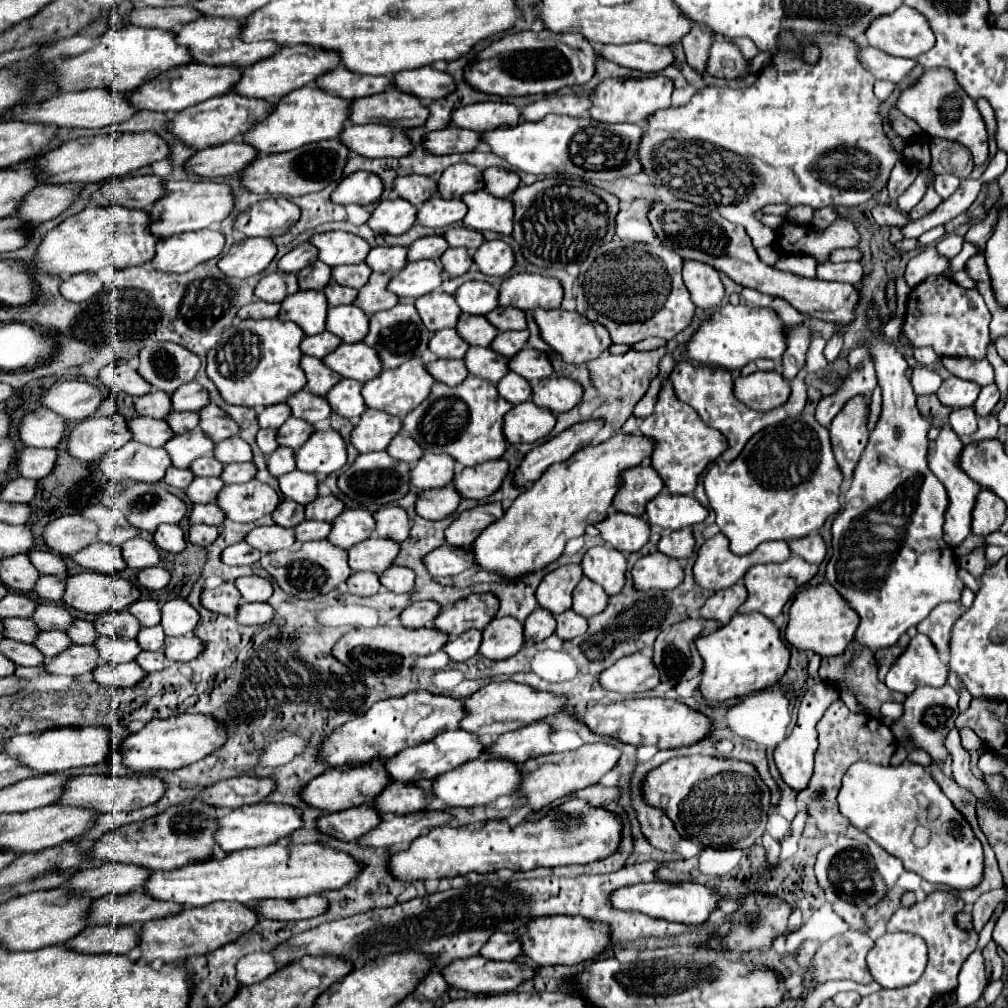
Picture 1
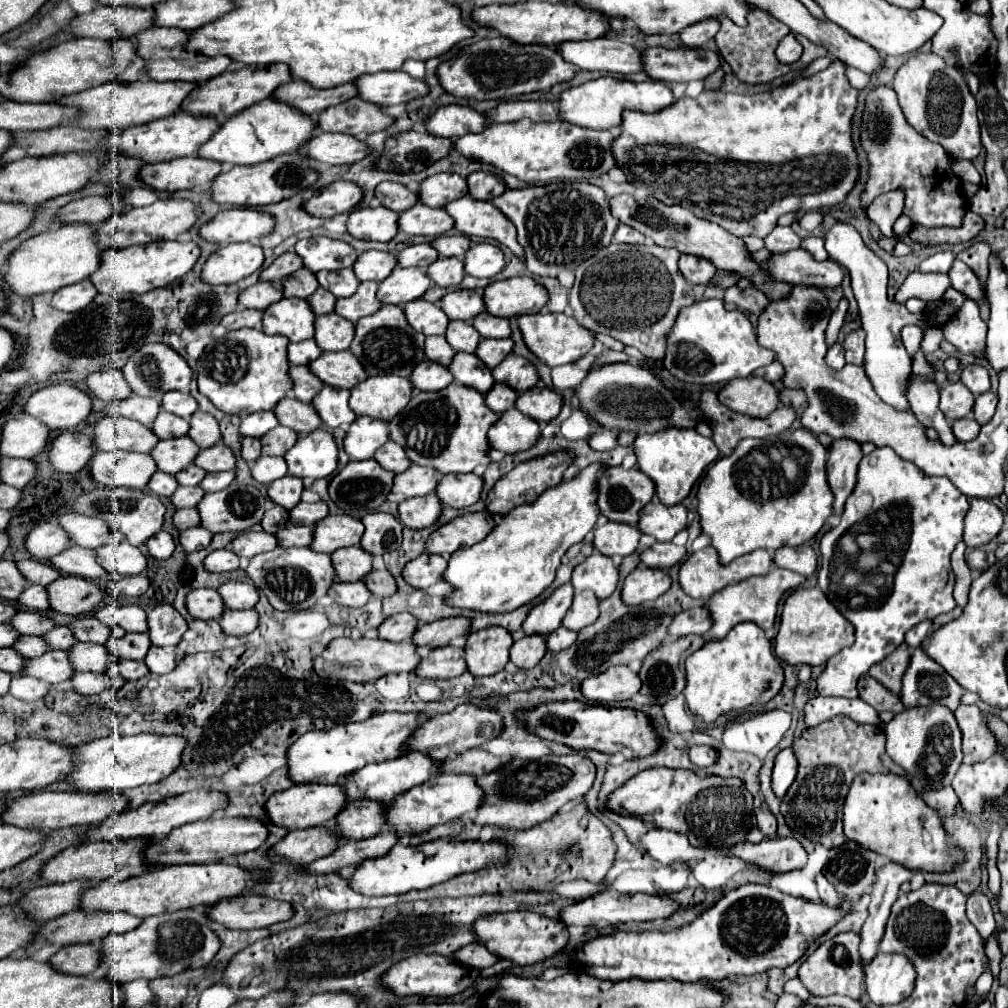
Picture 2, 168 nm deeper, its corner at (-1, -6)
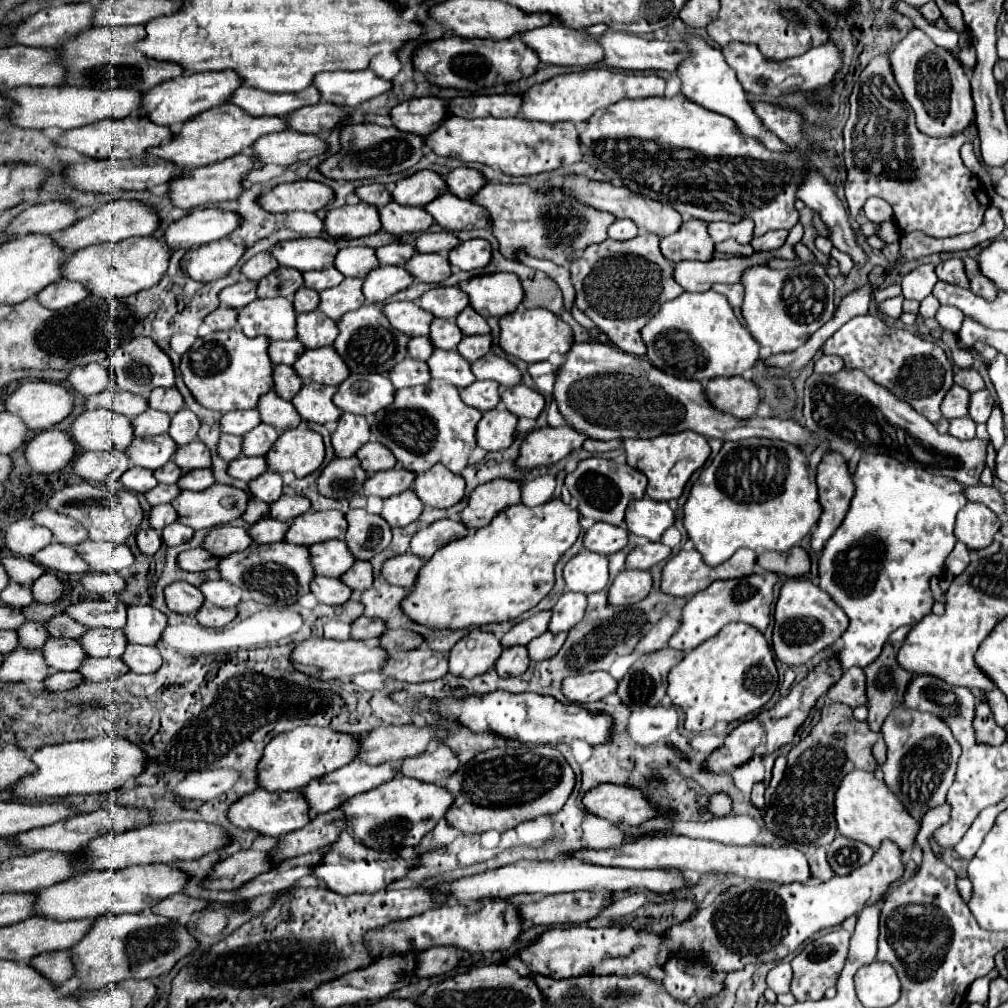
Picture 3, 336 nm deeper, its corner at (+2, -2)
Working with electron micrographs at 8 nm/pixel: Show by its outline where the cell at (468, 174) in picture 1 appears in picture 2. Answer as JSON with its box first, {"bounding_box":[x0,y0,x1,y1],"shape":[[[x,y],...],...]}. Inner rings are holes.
{"bounding_box":[418,173,468,207],"shape":[[[438,173],[432,177],[426,177],[420,183],[418,201],[428,207],[444,207],[452,199],[458,199],[468,193],[466,179],[452,173]]]}

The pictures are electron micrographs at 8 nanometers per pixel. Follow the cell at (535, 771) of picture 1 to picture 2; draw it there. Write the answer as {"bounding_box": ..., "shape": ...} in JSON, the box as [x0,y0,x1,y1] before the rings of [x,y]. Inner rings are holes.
{"bounding_box":[472,755,596,829],"shape":[[[546,755],[536,761],[512,759],[496,771],[476,779],[476,785],[484,791],[484,799],[478,807],[478,815],[472,819],[476,825],[496,825],[502,829],[530,829],[572,801],[586,795],[594,783],[596,769],[588,757],[578,755]]]}

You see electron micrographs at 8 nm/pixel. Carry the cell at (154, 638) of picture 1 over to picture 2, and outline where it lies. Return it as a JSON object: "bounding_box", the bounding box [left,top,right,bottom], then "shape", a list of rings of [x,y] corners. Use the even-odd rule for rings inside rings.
{"bounding_box":[108,633,148,661],"shape":[[[126,633],[122,637],[112,637],[108,641],[108,649],[112,659],[134,659],[142,661],[148,651],[148,635],[146,633]]]}

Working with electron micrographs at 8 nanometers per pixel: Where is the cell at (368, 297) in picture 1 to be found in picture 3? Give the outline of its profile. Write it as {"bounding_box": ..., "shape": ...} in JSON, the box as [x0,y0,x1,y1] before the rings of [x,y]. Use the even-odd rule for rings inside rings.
{"bounding_box":[319,277,365,319],"shape":[[[347,277],[341,285],[337,287],[331,287],[331,289],[325,289],[321,291],[321,303],[319,303],[319,309],[331,317],[331,319],[341,319],[345,313],[349,311],[355,311],[357,307],[361,307],[365,301],[365,297],[361,295],[361,279],[351,279]]]}

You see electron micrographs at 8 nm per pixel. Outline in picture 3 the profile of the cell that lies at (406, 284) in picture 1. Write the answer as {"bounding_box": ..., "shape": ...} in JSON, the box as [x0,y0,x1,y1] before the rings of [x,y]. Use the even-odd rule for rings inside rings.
{"bounding_box":[363,267,413,303],"shape":[[[377,267],[363,281],[365,303],[383,303],[411,283],[413,275],[405,267]]]}

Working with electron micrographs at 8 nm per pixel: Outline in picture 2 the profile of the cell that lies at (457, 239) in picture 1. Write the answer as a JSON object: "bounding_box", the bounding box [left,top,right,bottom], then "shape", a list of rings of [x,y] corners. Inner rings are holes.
{"bounding_box":[430,235,470,257],"shape":[[[442,235],[436,237],[430,245],[438,251],[440,257],[464,257],[464,251],[468,251],[470,247],[470,239],[464,235]]]}

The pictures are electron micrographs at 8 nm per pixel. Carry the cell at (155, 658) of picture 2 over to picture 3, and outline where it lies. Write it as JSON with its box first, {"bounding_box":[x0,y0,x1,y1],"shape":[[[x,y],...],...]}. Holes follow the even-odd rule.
{"bounding_box":[121,645,163,673],"shape":[[[129,645],[121,659],[133,673],[153,673],[163,663],[159,649],[153,645]]]}

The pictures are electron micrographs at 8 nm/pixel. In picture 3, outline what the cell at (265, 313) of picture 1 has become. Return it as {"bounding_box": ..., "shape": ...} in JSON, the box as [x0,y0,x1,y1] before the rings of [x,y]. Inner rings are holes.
{"bounding_box":[205,307,237,331],"shape":[[[219,307],[213,313],[209,313],[205,317],[205,323],[213,329],[213,331],[225,331],[225,329],[233,329],[237,325],[237,311],[231,307]]]}

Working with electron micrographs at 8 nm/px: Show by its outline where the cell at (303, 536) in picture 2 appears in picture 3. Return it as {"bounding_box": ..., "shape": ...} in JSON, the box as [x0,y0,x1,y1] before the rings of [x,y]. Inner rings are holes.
{"bounding_box":[249,519,289,543],"shape":[[[261,519],[259,523],[249,527],[249,533],[255,543],[277,543],[285,539],[285,531],[289,531],[289,523],[281,523],[277,519]]]}

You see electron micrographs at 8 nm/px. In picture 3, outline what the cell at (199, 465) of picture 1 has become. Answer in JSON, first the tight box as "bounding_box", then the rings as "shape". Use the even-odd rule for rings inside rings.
{"bounding_box":[155,461,181,483],"shape":[[[169,461],[165,467],[159,467],[155,471],[155,477],[159,483],[177,483],[181,479],[181,467],[177,467],[173,461]]]}

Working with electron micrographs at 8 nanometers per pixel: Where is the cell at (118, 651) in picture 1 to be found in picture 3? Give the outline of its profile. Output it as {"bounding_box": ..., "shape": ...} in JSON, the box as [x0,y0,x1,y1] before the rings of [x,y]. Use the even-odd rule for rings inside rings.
{"bounding_box":[43,637,87,671],"shape":[[[51,637],[43,645],[43,655],[47,665],[55,671],[77,671],[83,659],[87,657],[77,639],[65,639],[65,637],[61,639]]]}

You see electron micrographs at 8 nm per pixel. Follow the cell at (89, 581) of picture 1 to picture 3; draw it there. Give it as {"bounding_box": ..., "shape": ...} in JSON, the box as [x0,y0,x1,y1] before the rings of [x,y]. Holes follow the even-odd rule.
{"bounding_box":[31,573,65,603],"shape":[[[45,573],[45,575],[41,575],[41,577],[31,585],[31,589],[33,589],[35,601],[39,601],[39,603],[53,603],[53,601],[57,601],[57,599],[63,595],[65,583],[63,583],[61,579],[57,579],[55,575]]]}

